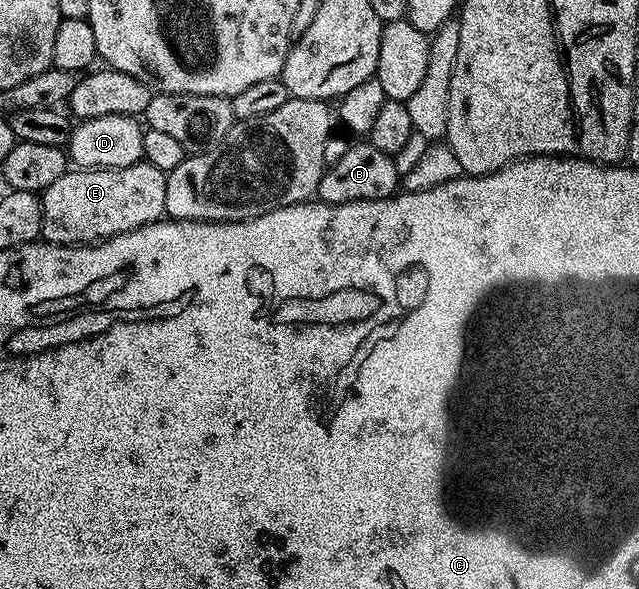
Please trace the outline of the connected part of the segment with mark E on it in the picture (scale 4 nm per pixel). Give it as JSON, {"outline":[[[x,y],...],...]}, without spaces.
{"outline":[[[138,161],[120,169],[80,169],[72,168],[41,193],[43,203],[42,240],[48,245],[70,245],[87,247],[92,243],[106,241],[108,237],[122,237],[129,231],[151,225],[166,214],[165,187],[167,174],[162,173],[153,163]]]}

